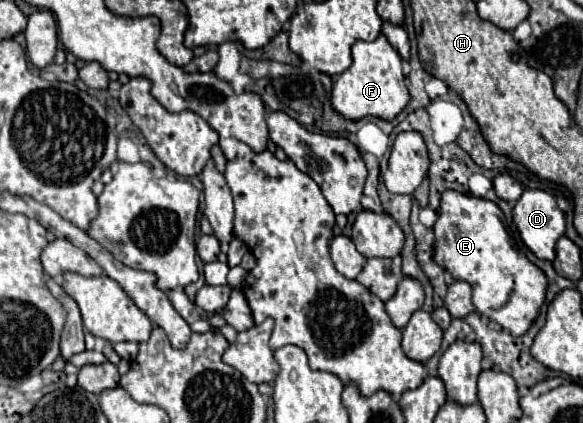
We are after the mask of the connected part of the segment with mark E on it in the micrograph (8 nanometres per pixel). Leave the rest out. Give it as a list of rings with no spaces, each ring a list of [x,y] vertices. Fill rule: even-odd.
[[[445,190],[433,226],[433,260],[443,266],[453,280],[471,284],[473,304],[481,316],[499,322],[511,336],[521,336],[529,330],[545,302],[547,278],[525,254],[513,248],[501,218],[503,212],[495,202]],[[507,300],[511,300],[511,306],[503,306]]]

